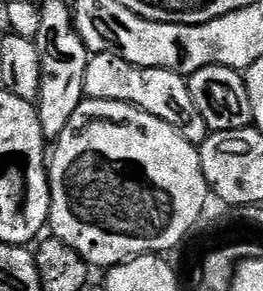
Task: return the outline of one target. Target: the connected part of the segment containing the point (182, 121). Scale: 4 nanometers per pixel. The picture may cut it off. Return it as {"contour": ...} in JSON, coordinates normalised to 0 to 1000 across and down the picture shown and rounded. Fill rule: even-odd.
{"contour":[[[365,179],[335,213],[335,254],[319,254],[319,309],[338,340],[498,357],[506,371],[639,419],[639,433],[665,440],[719,495],[764,502],[802,457],[745,351],[730,351],[722,278],[688,247],[635,234],[536,234],[437,179]]]}

